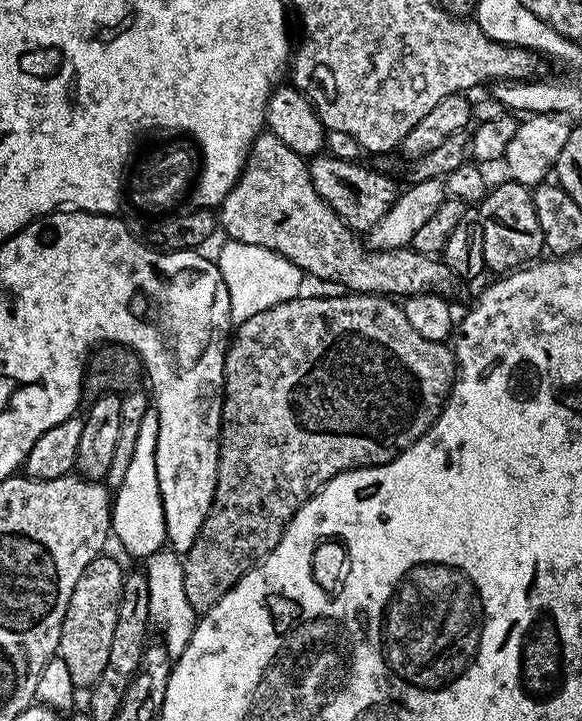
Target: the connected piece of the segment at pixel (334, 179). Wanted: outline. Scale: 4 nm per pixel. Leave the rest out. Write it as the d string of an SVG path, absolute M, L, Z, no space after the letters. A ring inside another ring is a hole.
M327 154L313 156L308 160L308 173L314 184L314 190L342 218L347 228L357 234L367 234L375 224L394 206L398 187L388 176L380 172L371 172L364 162L339 160Z

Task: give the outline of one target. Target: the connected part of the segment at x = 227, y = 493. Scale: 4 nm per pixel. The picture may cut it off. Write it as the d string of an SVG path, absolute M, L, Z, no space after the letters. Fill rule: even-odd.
M348 292L343 295L320 297L301 294L295 300L278 302L278 306L270 306L270 310L254 314L254 318L239 321L231 337L224 363L220 461L216 471L214 502L208 511L206 522L202 522L202 530L198 530L194 538L194 546L190 546L190 550L182 556L186 599L197 614L203 614L213 608L222 598L222 594L229 592L255 564L259 564L270 550L274 550L274 546L278 546L284 529L292 521L292 515L315 492L319 492L323 484L330 482L330 478L355 468L373 468L379 464L389 464L398 454L405 452L415 440L425 436L438 418L438 414L444 409L444 401L456 382L458 369L455 351L447 343L422 338L422 334L418 334L418 330L410 326L403 307L395 299L370 292Z

